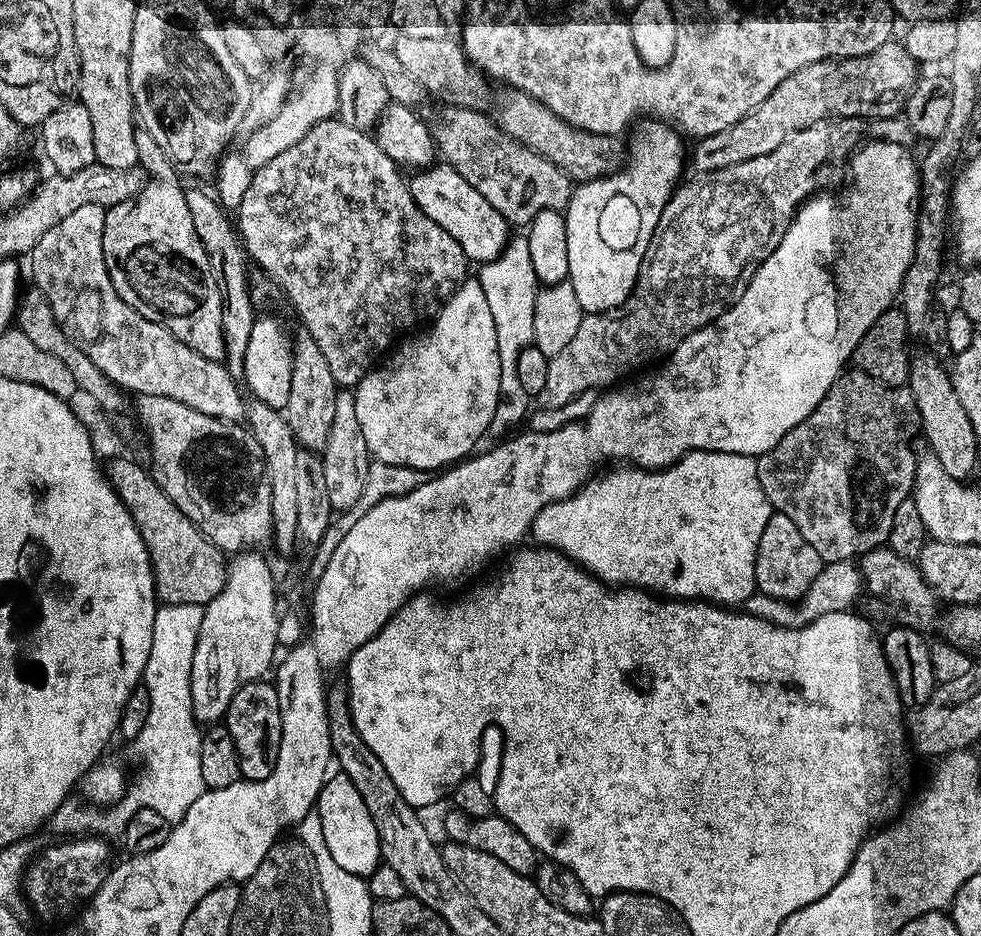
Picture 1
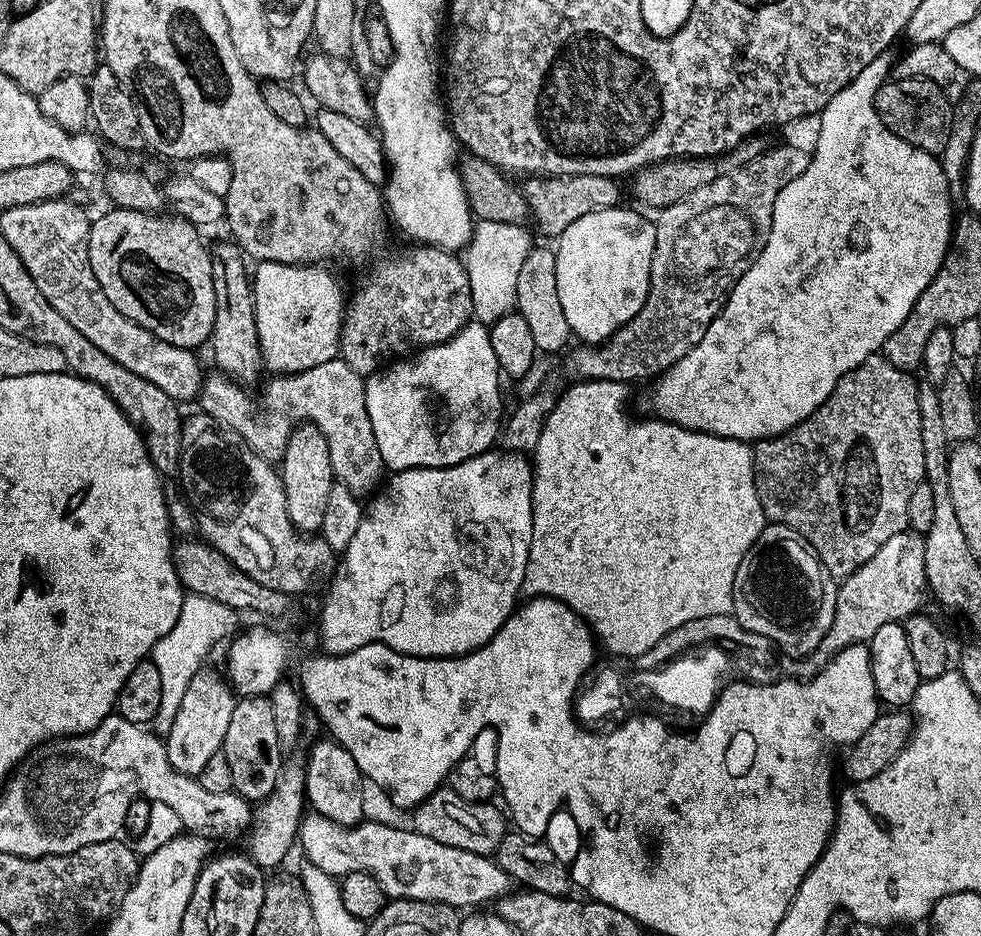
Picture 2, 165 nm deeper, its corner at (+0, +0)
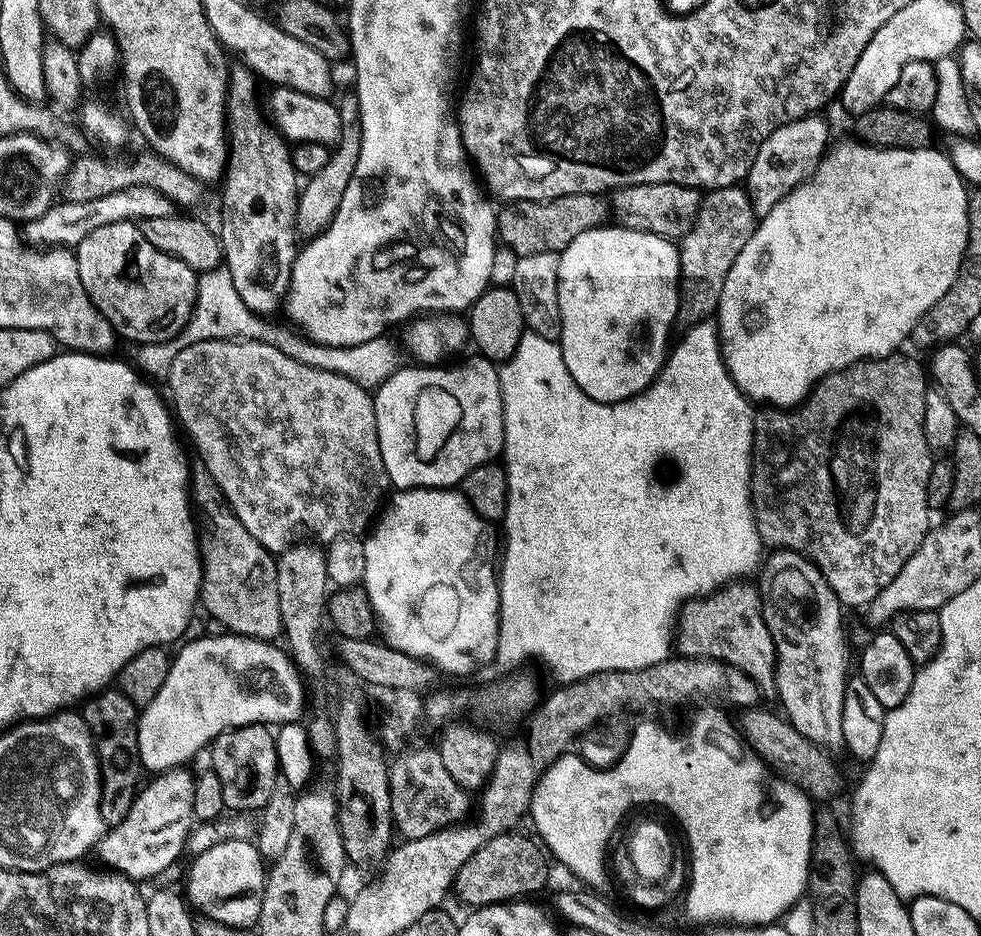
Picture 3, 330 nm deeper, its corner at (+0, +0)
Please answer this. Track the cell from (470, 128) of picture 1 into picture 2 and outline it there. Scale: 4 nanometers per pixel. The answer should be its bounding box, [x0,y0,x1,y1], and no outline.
[522,174,621,238]

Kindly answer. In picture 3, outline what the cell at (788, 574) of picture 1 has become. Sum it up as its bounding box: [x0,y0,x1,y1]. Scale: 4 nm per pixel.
[758,548,850,750]

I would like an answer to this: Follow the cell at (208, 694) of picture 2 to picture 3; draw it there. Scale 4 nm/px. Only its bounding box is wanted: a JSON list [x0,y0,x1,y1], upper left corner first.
[94,766,196,882]

